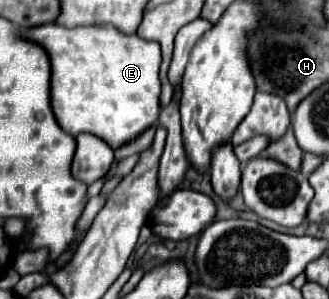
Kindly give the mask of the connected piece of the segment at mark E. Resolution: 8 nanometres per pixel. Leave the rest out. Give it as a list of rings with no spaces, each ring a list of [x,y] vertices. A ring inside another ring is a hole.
[[[45,23],[21,33],[23,39],[41,45],[51,61],[51,109],[63,131],[77,137],[79,133],[93,133],[105,139],[113,149],[121,147],[129,139],[143,133],[147,127],[155,127],[159,119],[159,65],[161,47],[155,41],[141,39],[137,35],[121,33],[111,25],[89,27],[61,27],[57,23]]]

